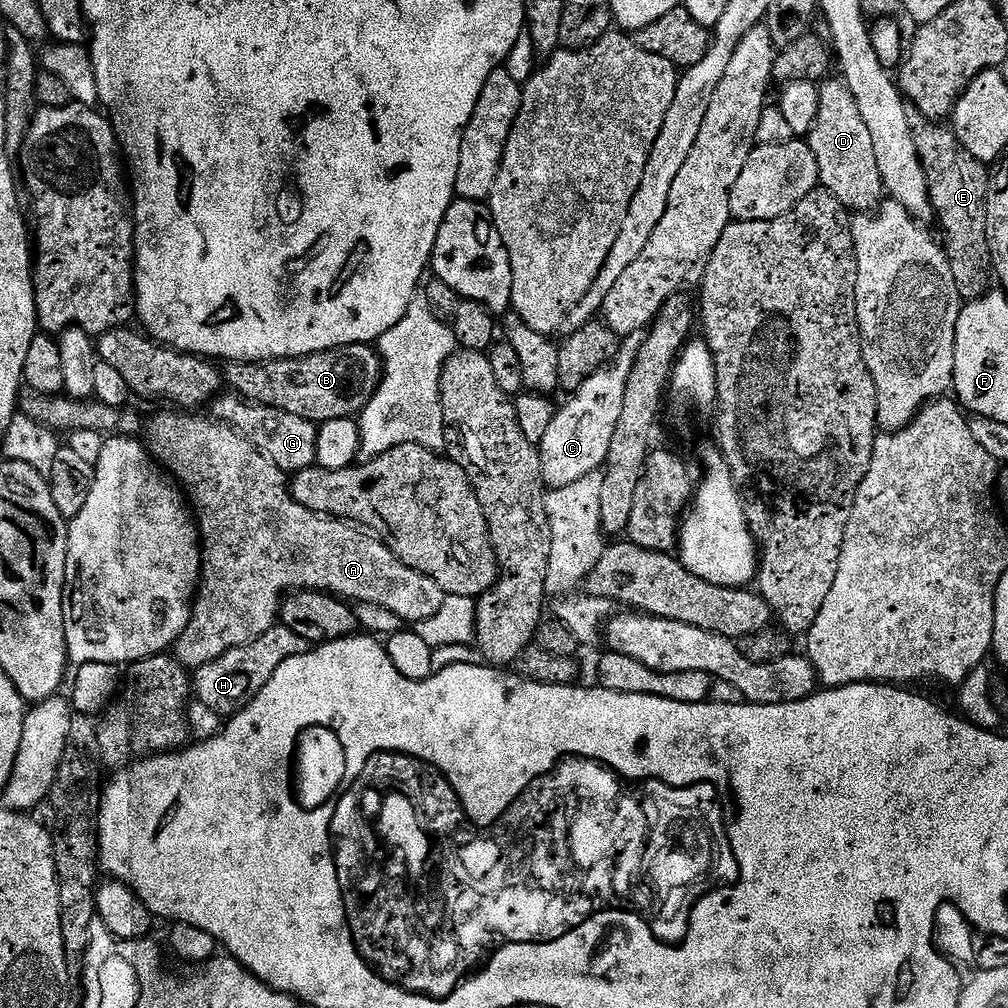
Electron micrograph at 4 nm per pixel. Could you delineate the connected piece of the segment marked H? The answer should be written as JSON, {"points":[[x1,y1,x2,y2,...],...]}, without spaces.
{"points":[[277,626,266,630,258,638,254,638,249,644,243,644,237,648,226,650,222,658,214,658,214,662,206,662,206,666,195,669,194,672,194,696,201,700,210,710,214,710,221,718,231,718,241,712,260,691,274,678,274,670,282,666,295,656,301,656,312,651,313,644,294,630]]}

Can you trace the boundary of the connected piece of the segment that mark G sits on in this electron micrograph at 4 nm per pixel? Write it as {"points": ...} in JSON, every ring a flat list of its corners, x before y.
{"points":[[224,394,213,401,210,410,220,423,231,425,260,452,271,458,285,473,295,474,316,464,319,427,312,420,299,418,281,408,262,406,235,394]]}

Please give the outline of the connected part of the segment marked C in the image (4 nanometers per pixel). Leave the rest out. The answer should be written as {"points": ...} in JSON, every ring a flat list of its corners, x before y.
{"points":[[635,332,623,337,620,352,616,359,608,367,600,368,593,376,586,378,586,382,582,382,579,390,571,393,567,397,568,401,557,407,554,422,550,422,546,438,542,438,542,442,538,446,544,483,549,489,571,486,573,482,578,482,578,478,586,478,586,474,594,474,603,469,606,458,610,454,610,442,614,439,614,430,618,427,618,418,622,415,622,404,626,398,626,386,632,377,640,347,644,344,644,337,644,332]]}

